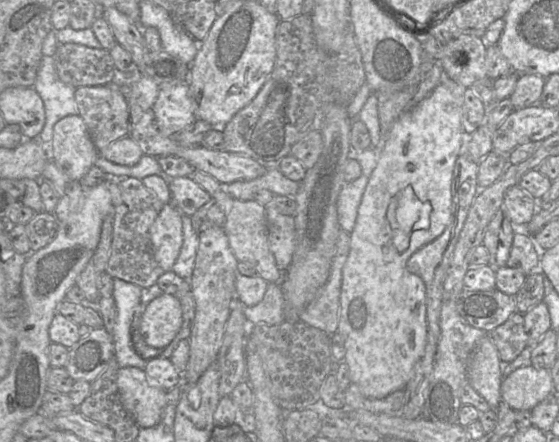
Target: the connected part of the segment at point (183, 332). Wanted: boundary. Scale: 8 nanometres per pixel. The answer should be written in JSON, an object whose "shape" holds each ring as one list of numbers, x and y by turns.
{"shape":[[173,271,164,272,156,284,164,293,175,296,182,308,183,322,179,332,160,357,156,357,170,359,178,343,190,337,196,311,195,300,189,280,184,280]]}

